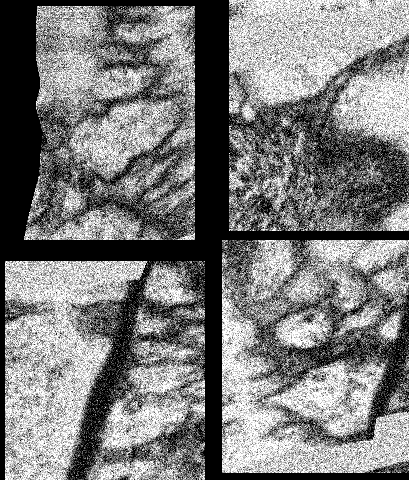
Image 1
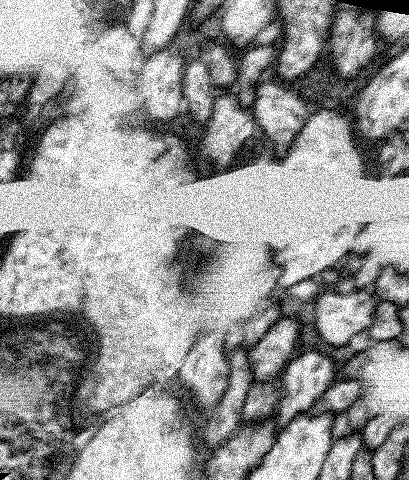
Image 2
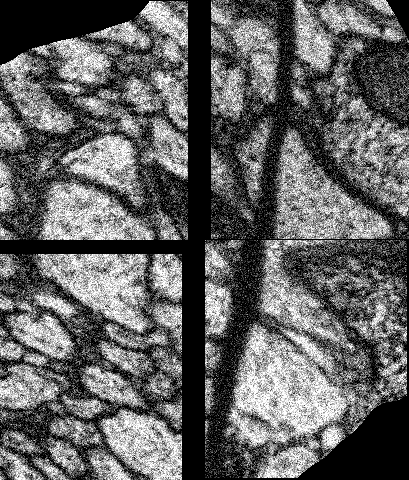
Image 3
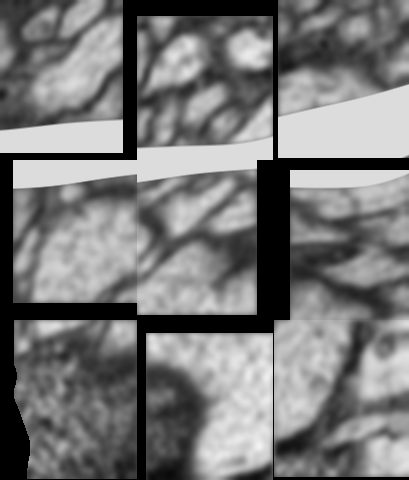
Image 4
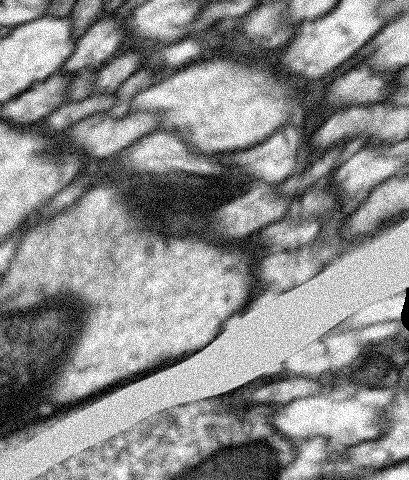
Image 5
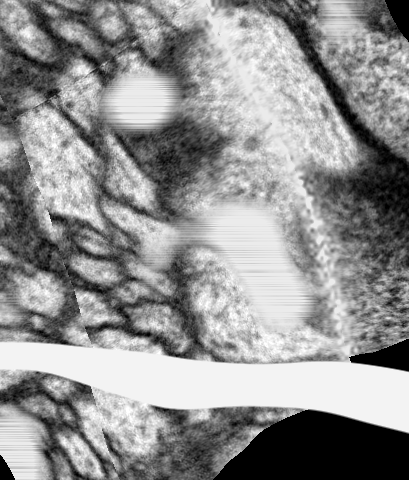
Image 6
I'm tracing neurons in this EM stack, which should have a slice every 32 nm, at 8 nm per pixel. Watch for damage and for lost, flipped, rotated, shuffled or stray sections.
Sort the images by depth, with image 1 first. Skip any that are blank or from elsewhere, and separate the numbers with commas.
1, 4, 6, 2, 5, 3

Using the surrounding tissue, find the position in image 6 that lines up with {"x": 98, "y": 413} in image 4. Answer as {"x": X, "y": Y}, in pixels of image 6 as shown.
{"x": 357, "y": 272}

